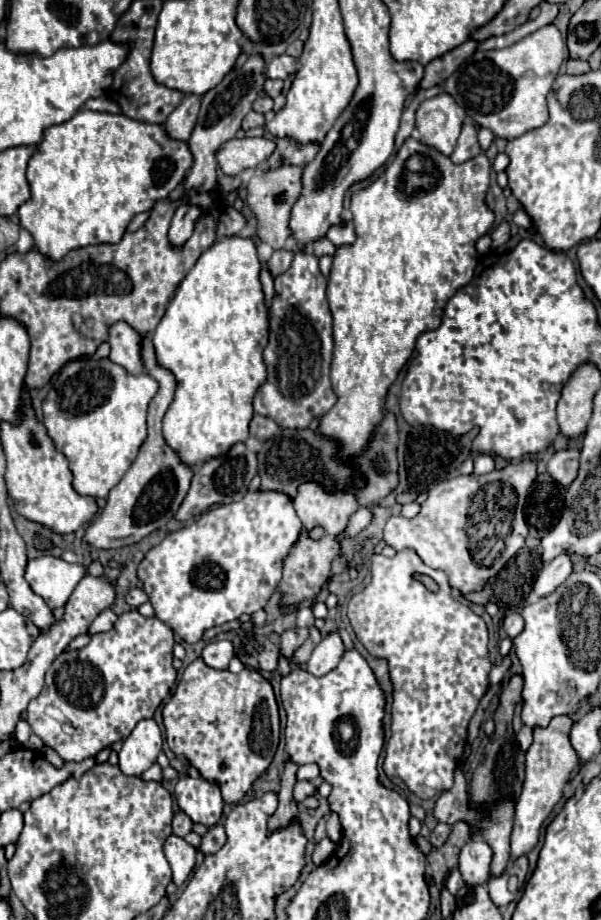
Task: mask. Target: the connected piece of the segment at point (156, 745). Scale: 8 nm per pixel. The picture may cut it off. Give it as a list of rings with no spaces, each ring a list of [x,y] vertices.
[[[143,719],[121,745],[119,751],[121,773],[139,777],[157,761],[161,747],[163,747],[161,729],[153,719]]]

